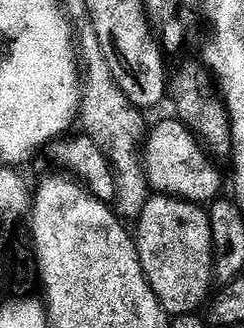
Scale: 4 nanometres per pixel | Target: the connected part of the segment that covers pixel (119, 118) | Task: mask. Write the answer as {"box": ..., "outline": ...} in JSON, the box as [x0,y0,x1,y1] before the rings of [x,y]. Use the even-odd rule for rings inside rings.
{"box":[77,31,153,223],"outline":[[[90,31],[80,32],[77,45],[85,66],[85,84],[81,89],[82,132],[91,137],[93,143],[97,143],[101,155],[105,155],[111,168],[115,188],[115,216],[124,223],[138,222],[141,211],[145,211],[148,197],[153,193],[147,182],[145,168],[145,142],[149,136],[149,124],[143,118],[146,117],[144,110],[138,109],[113,79],[113,71],[109,71],[109,63],[105,63],[105,55],[101,51],[101,43],[97,43],[97,35]]]}

